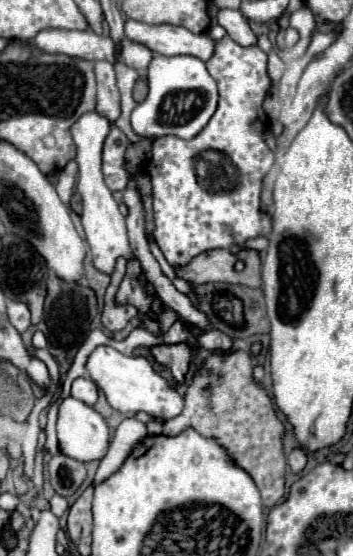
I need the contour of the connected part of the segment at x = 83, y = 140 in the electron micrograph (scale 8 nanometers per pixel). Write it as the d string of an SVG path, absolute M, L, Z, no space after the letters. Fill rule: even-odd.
M98 111L84 113L72 127L72 139L76 143L76 163L78 163L78 187L76 191L82 197L82 225L86 233L86 241L90 245L94 265L102 273L112 273L116 259L122 255L126 259L132 257L128 235L126 235L126 223L122 213L118 211L118 203L112 197L112 191L106 187L102 177L102 145L110 131L110 121L100 115Z

